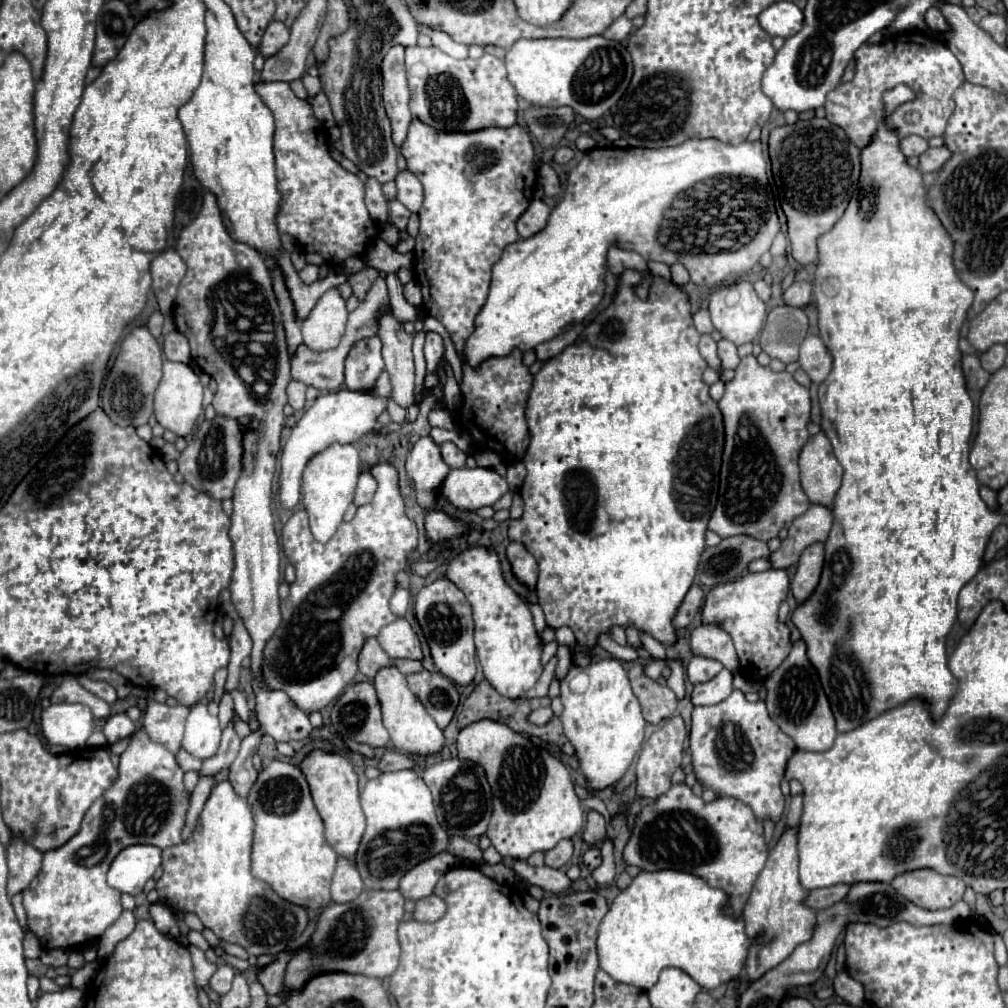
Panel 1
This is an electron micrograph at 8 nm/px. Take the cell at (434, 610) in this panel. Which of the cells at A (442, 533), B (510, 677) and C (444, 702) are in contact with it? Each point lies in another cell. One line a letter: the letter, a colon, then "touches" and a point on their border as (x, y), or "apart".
A: apart
B: touches (471, 611)
C: touches (447, 677)

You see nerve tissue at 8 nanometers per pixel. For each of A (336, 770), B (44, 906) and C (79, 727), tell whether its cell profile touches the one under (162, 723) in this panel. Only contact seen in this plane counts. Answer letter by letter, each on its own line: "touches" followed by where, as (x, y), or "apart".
A: apart
B: touches (157, 742)
C: apart

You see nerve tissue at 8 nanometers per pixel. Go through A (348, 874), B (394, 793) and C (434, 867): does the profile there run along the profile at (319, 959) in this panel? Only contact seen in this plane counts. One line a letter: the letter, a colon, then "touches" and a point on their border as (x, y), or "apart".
A: touches (347, 901)
B: touches (380, 889)
C: touches (401, 893)

